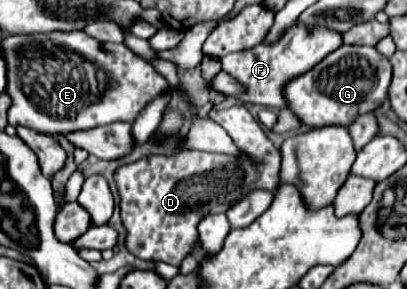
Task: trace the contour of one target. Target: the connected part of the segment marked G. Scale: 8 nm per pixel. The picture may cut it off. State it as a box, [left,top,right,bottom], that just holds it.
[283,45,391,127]

